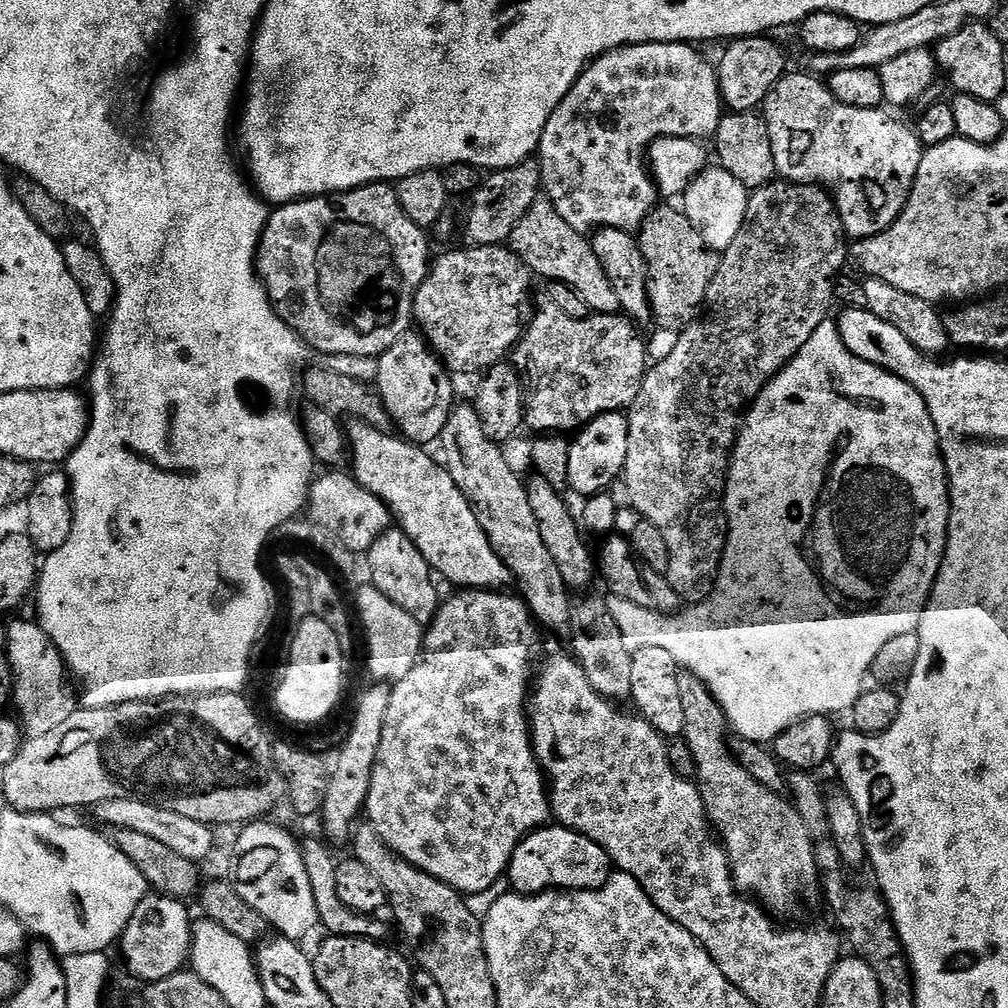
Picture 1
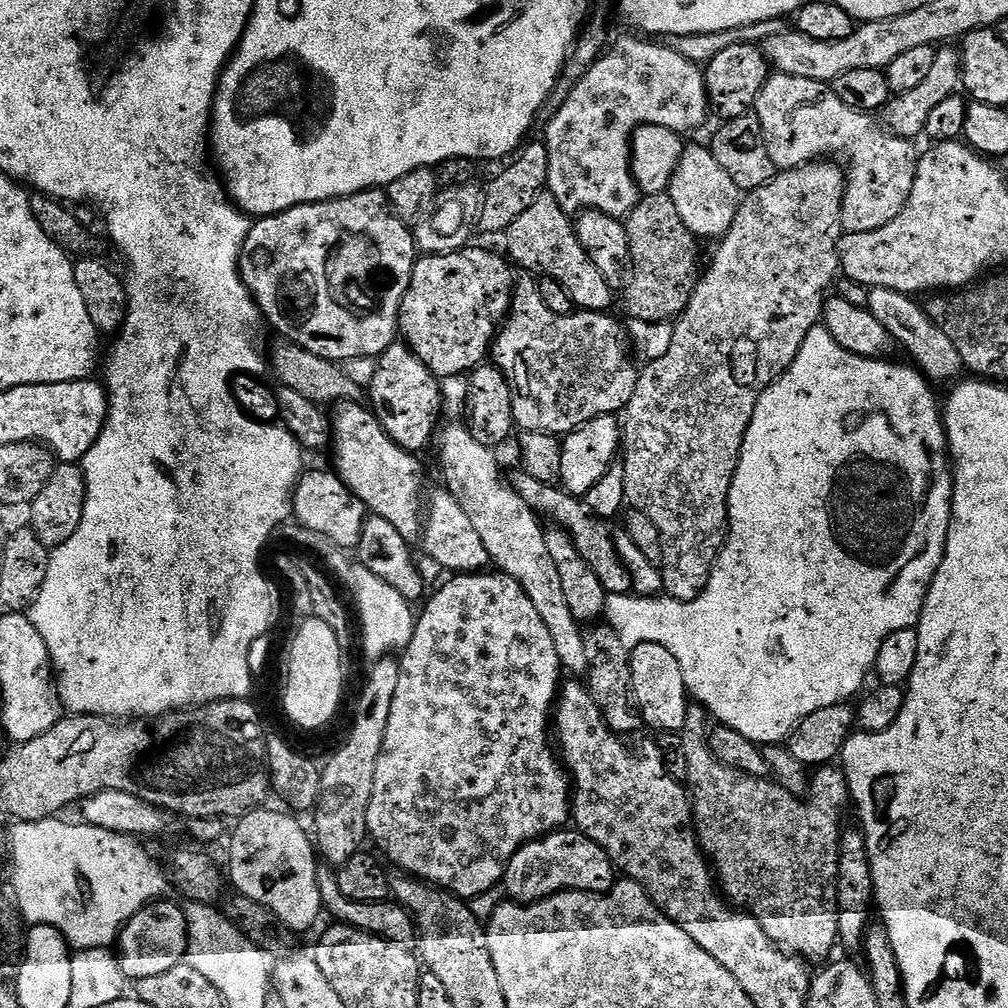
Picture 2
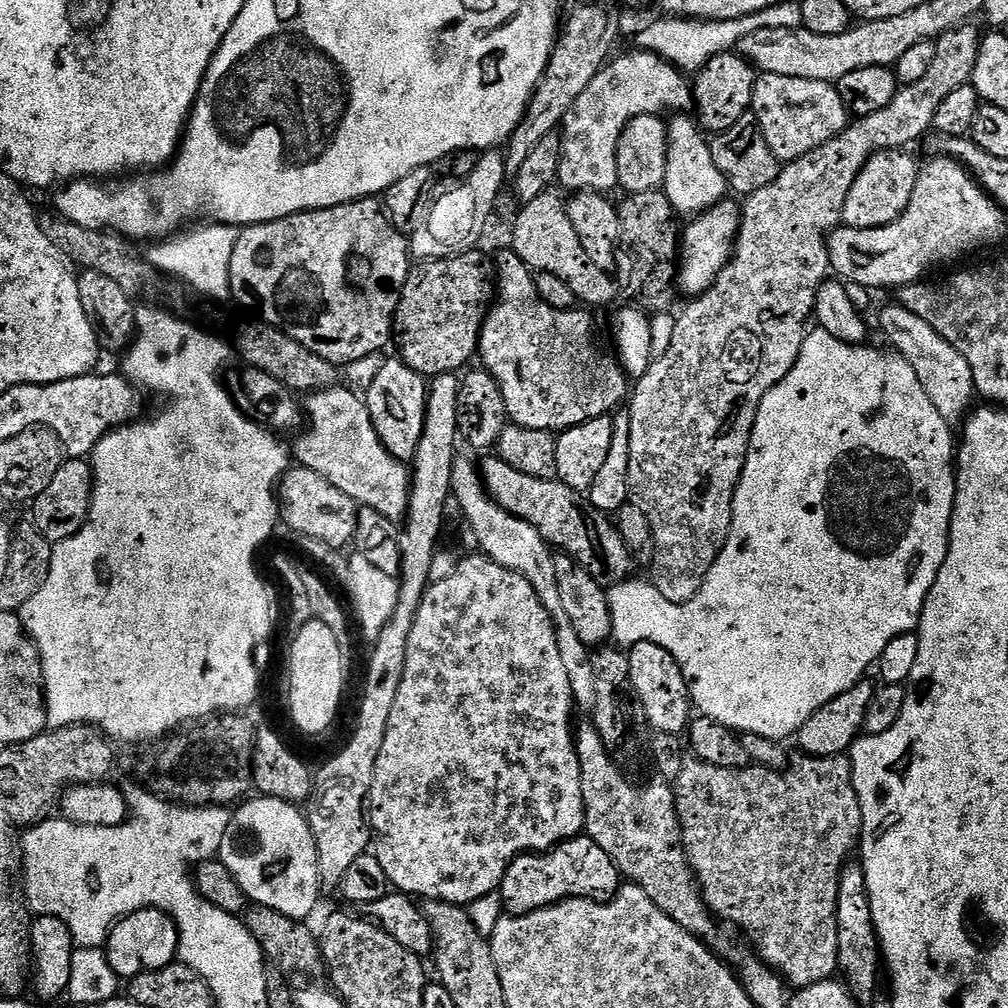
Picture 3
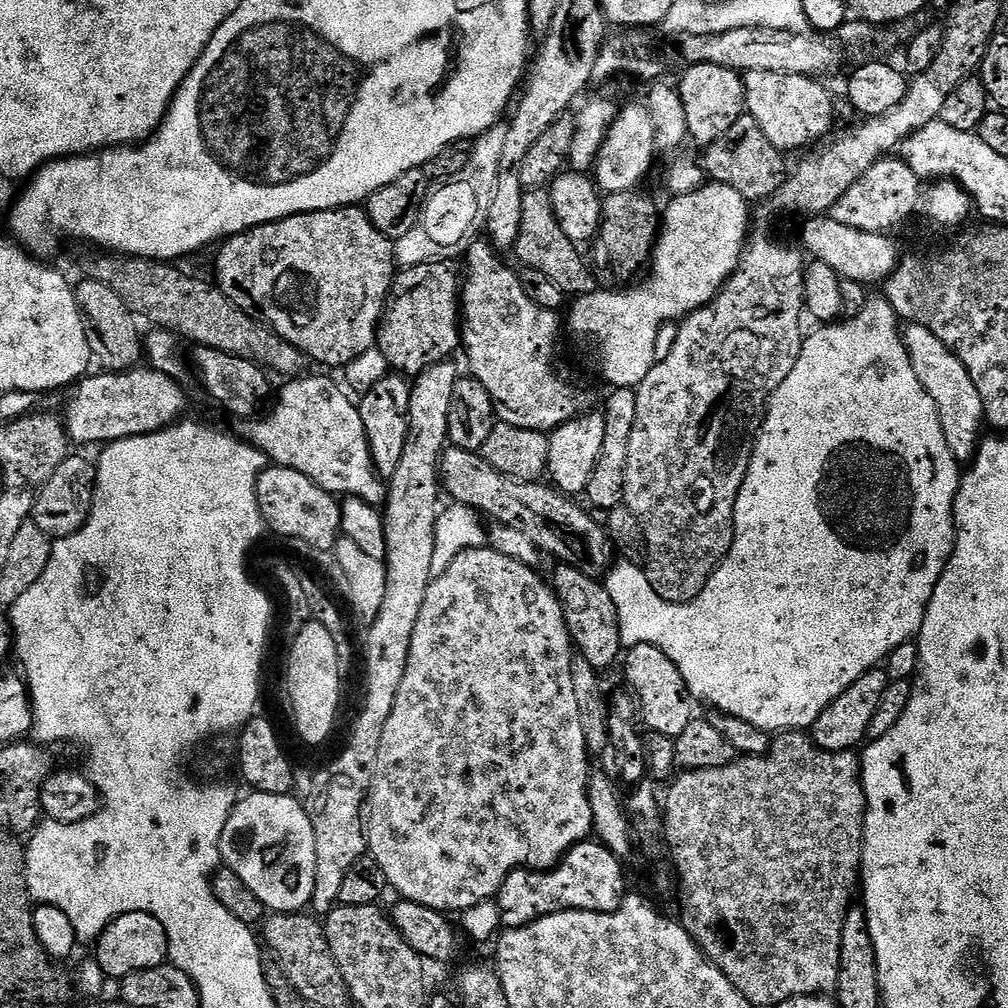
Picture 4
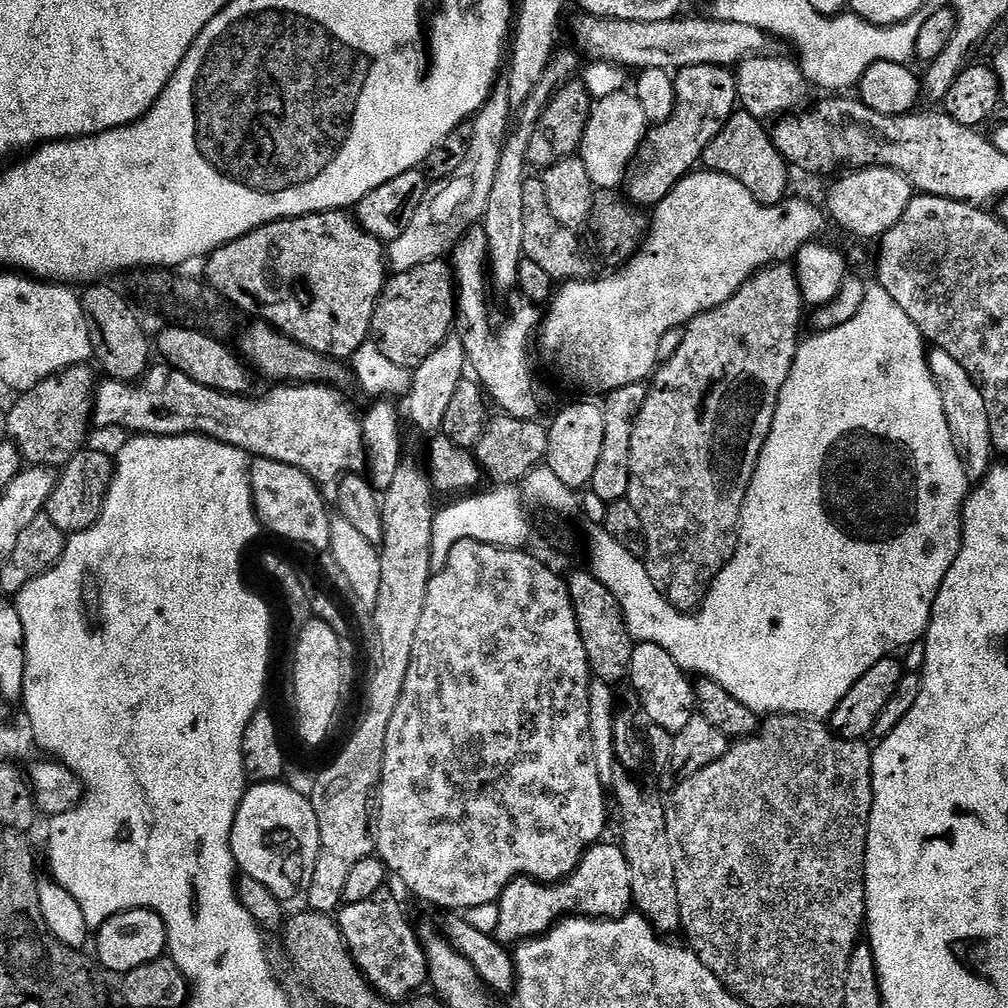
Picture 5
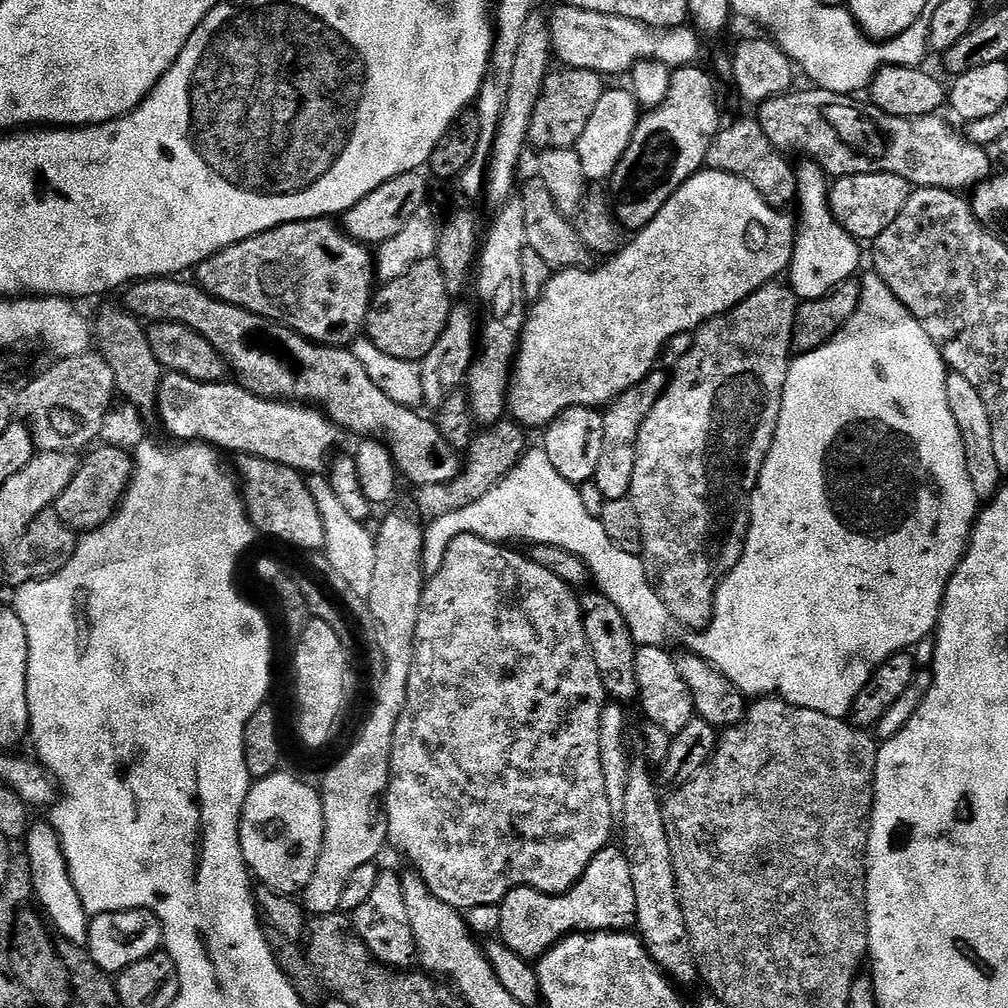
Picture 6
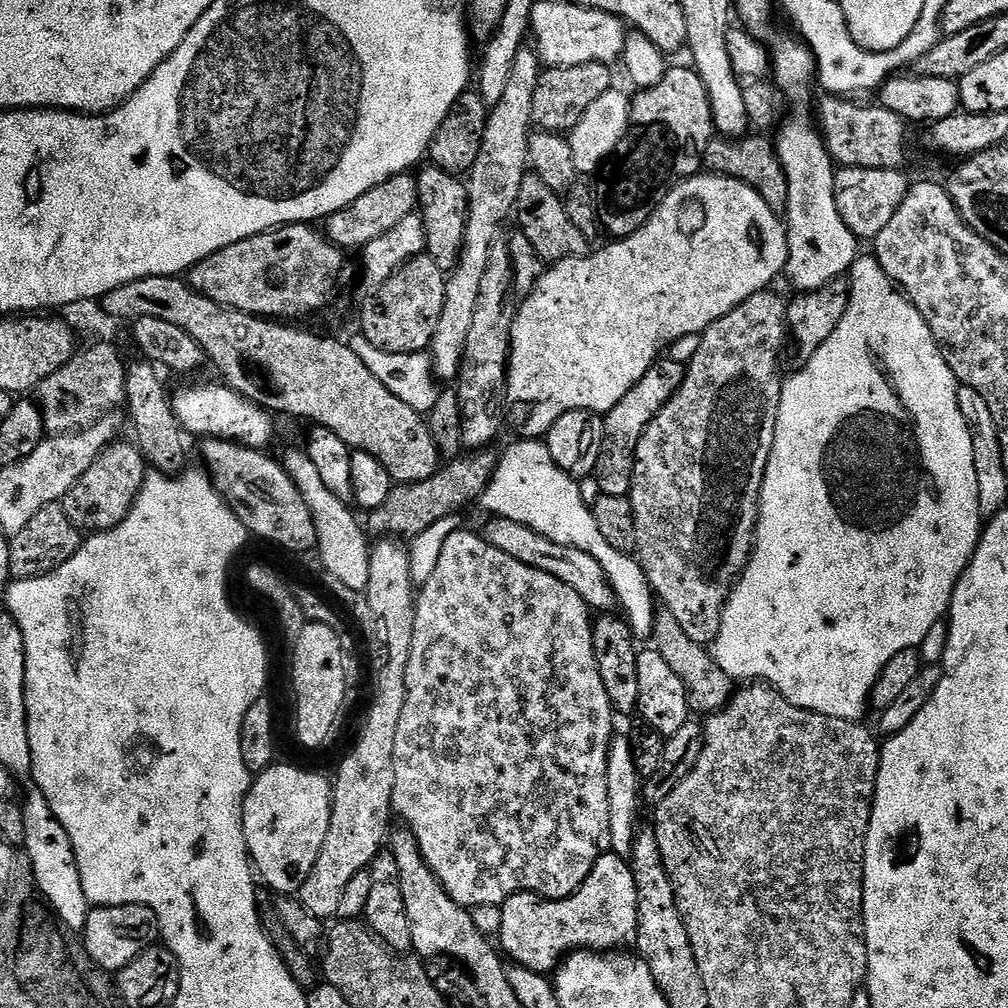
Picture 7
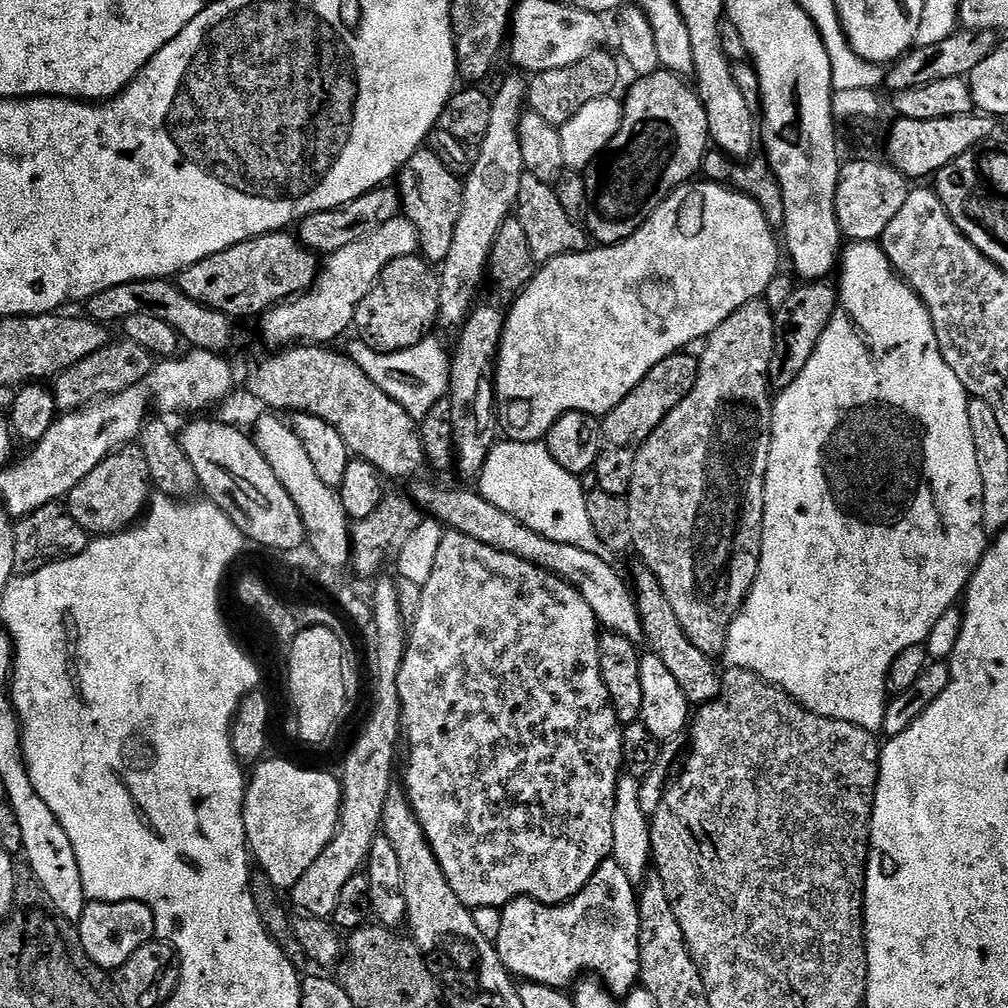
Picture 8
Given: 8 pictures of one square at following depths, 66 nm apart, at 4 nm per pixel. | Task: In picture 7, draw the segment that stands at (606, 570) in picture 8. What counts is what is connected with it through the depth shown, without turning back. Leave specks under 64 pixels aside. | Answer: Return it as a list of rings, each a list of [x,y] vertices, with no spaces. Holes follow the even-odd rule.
[[[492,516],[484,524],[482,535],[494,550],[502,550],[502,554],[510,554],[510,558],[518,558],[518,562],[526,562],[526,566],[534,566],[546,574],[554,574],[562,582],[566,582],[588,603],[589,609],[600,614],[608,614],[617,607],[616,595],[606,576],[606,570],[598,566],[598,561],[590,558],[586,550],[578,550],[574,546],[562,546],[558,542],[550,542],[542,534],[522,526],[518,522],[510,522],[510,518]]]

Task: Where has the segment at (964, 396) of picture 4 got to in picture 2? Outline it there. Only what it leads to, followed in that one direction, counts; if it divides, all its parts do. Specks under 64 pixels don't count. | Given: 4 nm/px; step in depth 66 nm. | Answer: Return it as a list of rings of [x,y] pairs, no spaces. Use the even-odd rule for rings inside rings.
[[[873,288],[868,293],[867,310],[870,314],[874,314],[874,318],[878,318],[878,322],[882,322],[882,326],[886,326],[886,330],[892,336],[893,341],[899,347],[901,344],[912,355],[913,361],[911,360],[911,363],[929,381],[952,379],[952,381],[955,381],[965,371],[964,359],[958,354],[954,342],[944,340],[942,329],[929,318],[927,311],[922,307],[921,301],[919,304],[916,300],[919,299],[913,298],[906,292]],[[932,339],[938,340],[940,344],[928,344]],[[959,372],[961,373],[959,374]]]

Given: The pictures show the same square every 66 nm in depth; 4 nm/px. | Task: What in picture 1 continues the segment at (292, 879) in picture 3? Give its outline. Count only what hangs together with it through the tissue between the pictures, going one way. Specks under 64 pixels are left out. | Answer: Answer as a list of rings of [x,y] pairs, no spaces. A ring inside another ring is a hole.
[[[249,822],[239,829],[240,837],[232,848],[231,883],[236,885],[238,894],[267,922],[269,929],[277,928],[285,940],[303,941],[303,936],[318,924],[318,910],[314,906],[314,890],[310,890],[310,874],[306,874],[306,862],[301,845],[284,828],[268,822]]]

